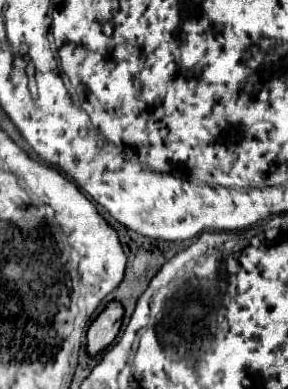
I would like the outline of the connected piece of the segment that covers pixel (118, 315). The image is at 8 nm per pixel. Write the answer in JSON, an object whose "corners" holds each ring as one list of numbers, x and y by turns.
{"corners":[[110,303,90,325,86,335,86,353,94,357,96,353,104,351,118,335,120,321,122,321,122,307,118,303]]}

